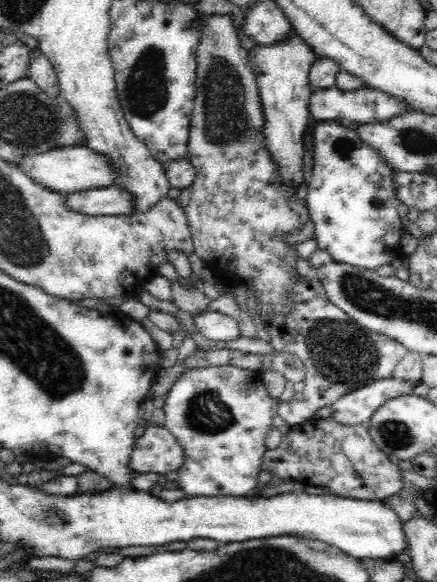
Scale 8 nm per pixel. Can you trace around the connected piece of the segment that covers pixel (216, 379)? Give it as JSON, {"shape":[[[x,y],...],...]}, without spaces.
{"shape":[[[227,364],[190,369],[181,374],[166,393],[163,408],[166,421],[163,427],[174,434],[182,449],[183,460],[174,483],[183,491],[182,497],[251,497],[257,494],[261,488],[260,461],[268,449],[265,436],[274,426],[274,418],[279,415],[279,404],[279,400],[270,398],[259,371]]]}

